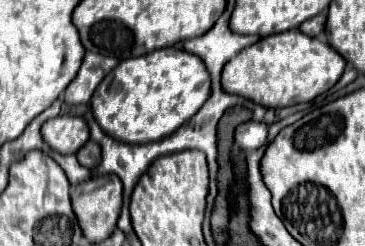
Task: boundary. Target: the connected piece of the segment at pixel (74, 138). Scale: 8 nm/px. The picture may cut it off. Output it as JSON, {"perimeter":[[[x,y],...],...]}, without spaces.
{"perimeter":[[[59,115],[41,125],[41,135],[51,149],[69,155],[89,141],[89,127],[79,115]]]}

